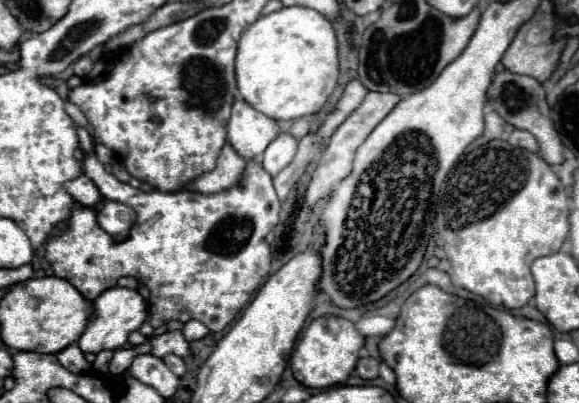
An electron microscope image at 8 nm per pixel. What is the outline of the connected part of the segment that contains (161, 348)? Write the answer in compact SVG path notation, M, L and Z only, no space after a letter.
M172 331L172 333L164 333L160 335L158 339L154 339L152 343L152 355L158 355L158 357L164 357L168 353L174 353L174 355L182 355L186 357L188 355L188 341L182 337L180 331Z

